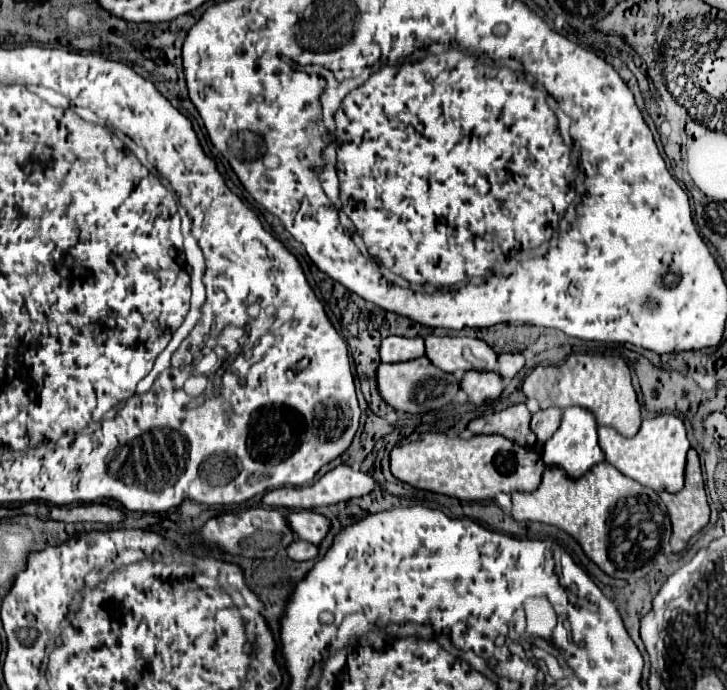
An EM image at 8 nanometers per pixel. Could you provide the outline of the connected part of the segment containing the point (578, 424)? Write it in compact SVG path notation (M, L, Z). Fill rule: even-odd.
M569 407L563 413L561 427L557 433L545 443L543 447L543 461L545 465L557 465L567 471L569 477L581 477L585 475L595 463L605 461L605 455L601 453L601 447L597 443L597 423L595 417L583 407Z

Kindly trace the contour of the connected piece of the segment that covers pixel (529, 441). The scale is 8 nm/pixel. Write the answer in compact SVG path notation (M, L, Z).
M519 403L519 405L511 405L511 407L503 409L501 413L473 419L469 423L469 431L473 431L475 435L497 433L497 435L503 435L503 437L515 441L517 445L533 447L537 439L529 427L529 421L531 421L531 413L527 409L527 405Z

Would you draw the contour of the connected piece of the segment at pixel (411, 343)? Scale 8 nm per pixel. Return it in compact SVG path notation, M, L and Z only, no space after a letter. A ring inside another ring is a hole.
M387 337L381 341L379 355L383 363L403 363L425 355L423 339L407 339L407 337Z

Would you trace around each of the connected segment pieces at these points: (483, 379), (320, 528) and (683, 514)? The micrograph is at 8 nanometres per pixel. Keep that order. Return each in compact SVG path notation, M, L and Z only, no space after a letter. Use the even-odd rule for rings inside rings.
M467 371L461 379L461 389L467 393L469 403L473 405L487 405L493 403L501 391L501 377L497 373L477 373L477 371Z
M291 511L285 515L285 519L291 531L297 535L297 539L311 541L315 545L321 543L321 539L329 529L329 519L311 511Z
M691 449L687 455L685 487L675 495L659 493L659 497L665 503L673 525L671 549L673 553L679 553L687 547L689 539L709 523L709 503L707 503L701 465L695 449Z

